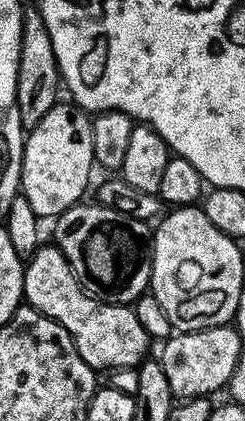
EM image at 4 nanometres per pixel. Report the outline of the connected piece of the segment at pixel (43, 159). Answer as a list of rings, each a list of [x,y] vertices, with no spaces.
[[[56,102],[37,122],[37,126],[26,133],[23,142],[23,178],[21,181],[21,194],[33,206],[33,210],[41,218],[54,218],[69,210],[74,204],[84,199],[83,191],[91,180],[91,168],[95,164],[93,154],[93,130],[91,129],[91,116],[74,103]]]

